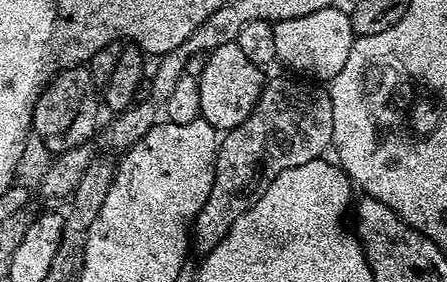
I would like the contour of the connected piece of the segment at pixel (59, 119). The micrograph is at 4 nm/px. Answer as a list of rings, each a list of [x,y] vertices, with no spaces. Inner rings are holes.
[[[88,66],[69,67],[66,71],[60,71],[45,86],[45,92],[35,105],[32,134],[52,153],[70,151],[89,143],[97,127],[97,103],[99,107],[99,87],[94,83]]]

